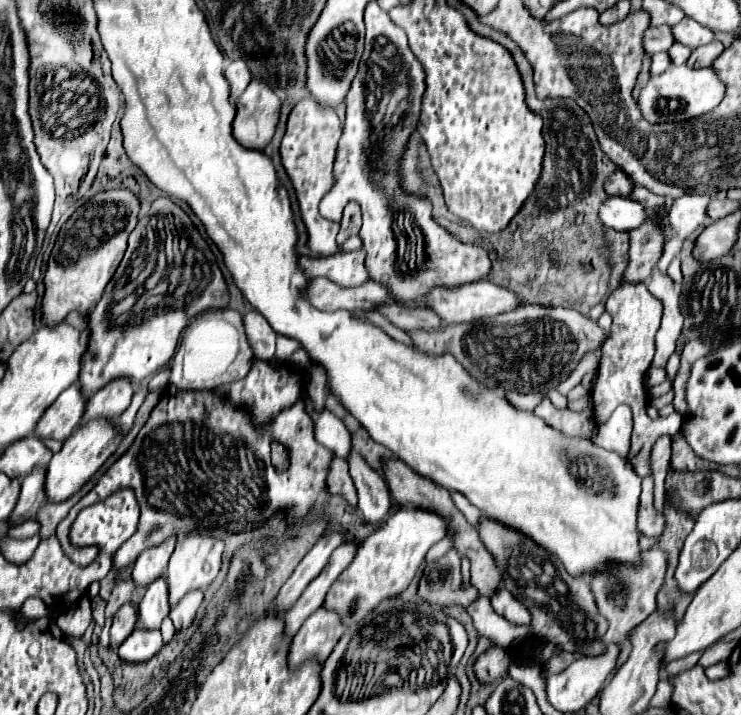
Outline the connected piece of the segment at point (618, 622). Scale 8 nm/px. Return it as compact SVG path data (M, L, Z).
M652 548L650 552L642 554L642 566L612 566L612 570L604 570L602 574L594 574L590 578L592 592L596 598L596 606L604 618L608 618L610 628L604 636L604 640L614 642L620 646L620 656L616 662L616 670L628 660L628 654L632 652L630 644L630 632L644 622L654 610L656 610L656 594L662 588L664 574L668 566L668 554L664 554L660 548Z

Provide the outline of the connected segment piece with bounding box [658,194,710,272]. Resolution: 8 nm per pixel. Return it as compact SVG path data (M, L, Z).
M684 194L672 202L670 224L674 228L674 238L664 248L662 260L658 260L658 268L662 272L666 272L672 256L682 248L682 240L688 238L696 228L706 224L708 202L710 202L710 196L698 196L698 194Z

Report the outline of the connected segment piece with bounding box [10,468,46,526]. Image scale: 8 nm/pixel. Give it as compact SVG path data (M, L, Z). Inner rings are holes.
M46 468L34 470L32 474L28 474L28 478L22 480L22 492L20 492L14 512L10 514L10 526L20 524L24 520L24 516L34 516L36 510L40 508L40 504L46 500L44 474L46 474Z

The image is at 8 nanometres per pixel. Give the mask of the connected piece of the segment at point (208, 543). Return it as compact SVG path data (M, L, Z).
M184 536L182 540L178 538L176 550L170 558L168 564L168 586L170 586L170 604L178 604L180 598L184 594L188 594L190 590L204 590L208 584L212 584L212 580L216 578L216 574L220 572L220 562L222 562L222 550L224 550L224 542L222 540L214 540L210 536Z

